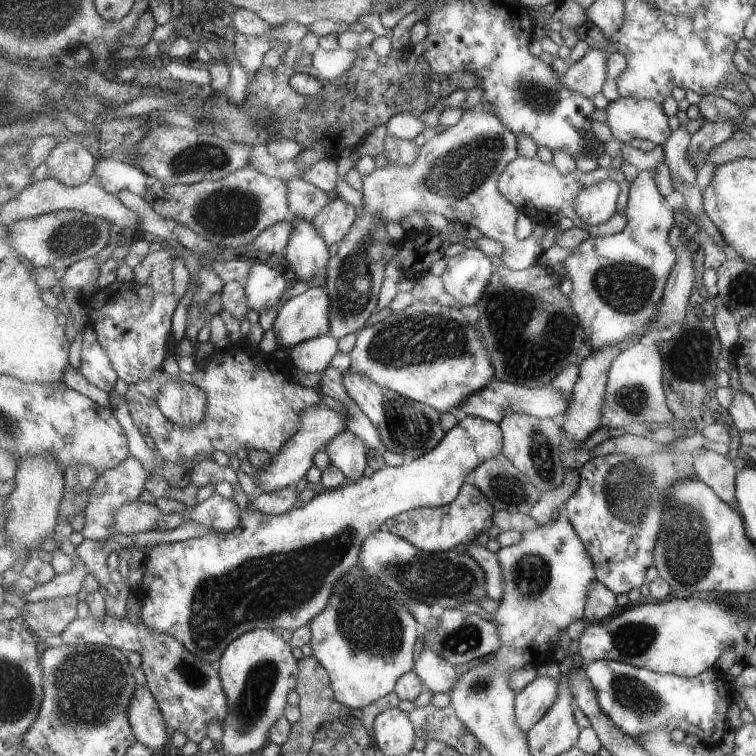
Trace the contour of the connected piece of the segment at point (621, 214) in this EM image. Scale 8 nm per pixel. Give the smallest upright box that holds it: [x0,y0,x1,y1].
[499,156,632,237]

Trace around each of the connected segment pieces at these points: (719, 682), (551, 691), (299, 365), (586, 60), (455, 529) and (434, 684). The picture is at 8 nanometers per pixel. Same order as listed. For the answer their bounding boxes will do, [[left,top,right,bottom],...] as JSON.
[[585,660,735,747],[516,676,559,732],[289,335,339,374],[560,47,609,96],[389,482,496,554],[414,650,459,694]]

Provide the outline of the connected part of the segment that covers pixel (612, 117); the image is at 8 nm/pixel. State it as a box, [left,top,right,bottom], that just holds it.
[604,96,675,147]

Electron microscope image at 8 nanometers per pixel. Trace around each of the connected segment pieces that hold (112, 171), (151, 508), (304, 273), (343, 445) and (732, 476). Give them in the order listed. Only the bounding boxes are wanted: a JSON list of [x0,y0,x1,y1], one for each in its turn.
[[93,157,158,199],[111,500,163,536],[285,218,329,286],[325,431,373,481],[693,447,740,508]]

